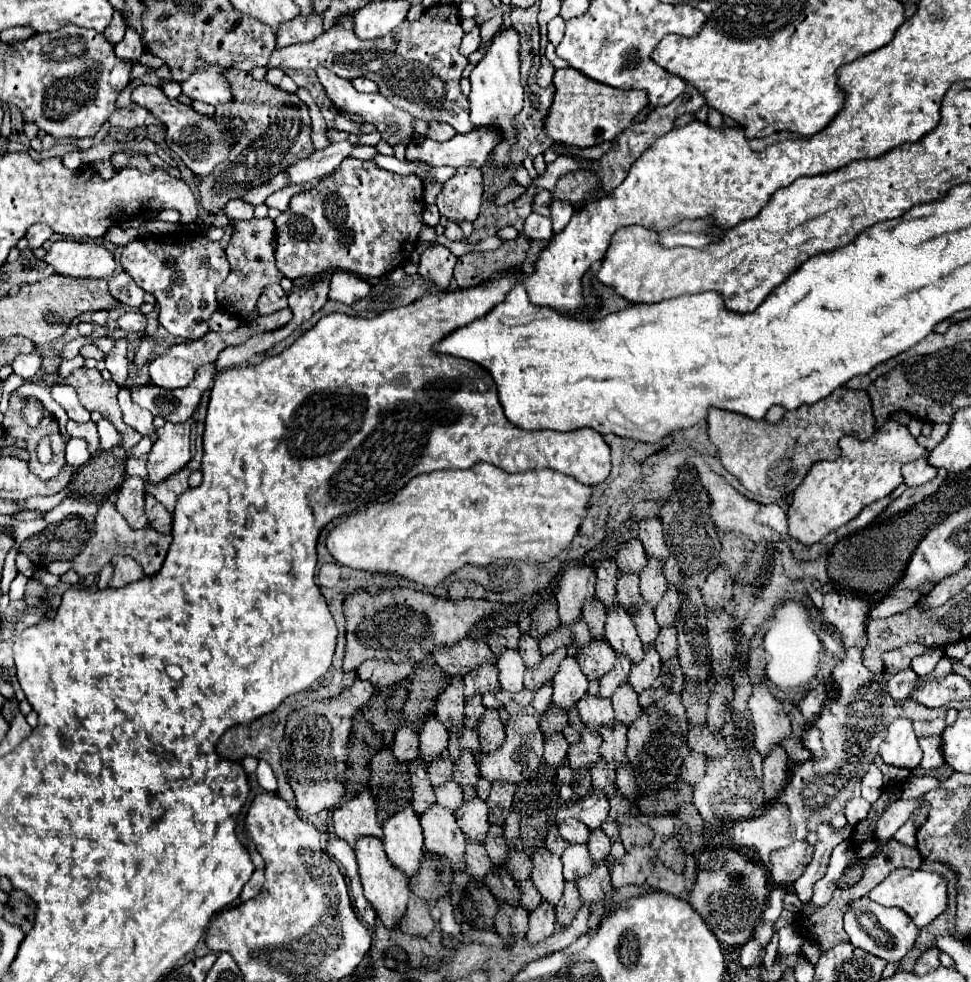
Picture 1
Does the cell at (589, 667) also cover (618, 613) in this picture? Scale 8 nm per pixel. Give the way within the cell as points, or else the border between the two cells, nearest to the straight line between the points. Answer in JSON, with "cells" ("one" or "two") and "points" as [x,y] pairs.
{"cells":"two","points":[[604,638],[608,641],[608,644],[611,645],[611,647],[616,651],[616,654]]}

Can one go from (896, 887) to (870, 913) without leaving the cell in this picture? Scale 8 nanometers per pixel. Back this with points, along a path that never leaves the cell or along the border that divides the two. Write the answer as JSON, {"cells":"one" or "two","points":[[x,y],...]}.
{"cells":"two","points":[[869,896],[873,901],[876,901],[876,904],[883,907],[901,908],[902,912],[905,912],[919,929]]}

